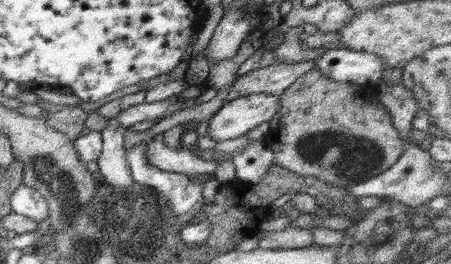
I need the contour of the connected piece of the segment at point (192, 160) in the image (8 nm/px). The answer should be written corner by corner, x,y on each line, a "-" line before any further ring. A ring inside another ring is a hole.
162,133
154,135
148,142
146,157
151,166
159,170
175,172
192,177
193,175
213,175
216,171
216,162
207,161
188,149
176,149
166,146

